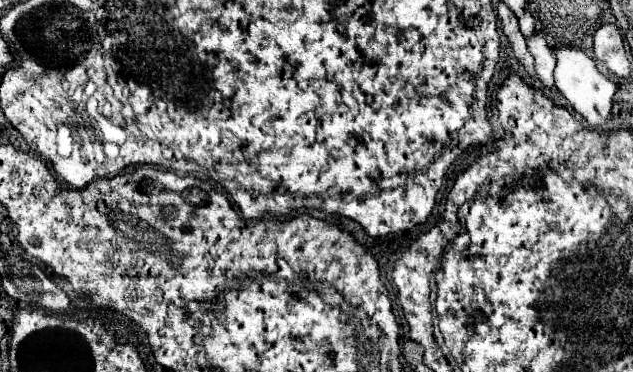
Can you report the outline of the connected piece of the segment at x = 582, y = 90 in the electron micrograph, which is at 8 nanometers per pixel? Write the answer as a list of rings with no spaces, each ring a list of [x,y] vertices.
[[[557,45],[553,49],[553,55],[557,59],[555,67],[555,85],[563,93],[563,97],[573,105],[573,109],[583,115],[583,119],[591,127],[603,127],[607,125],[607,119],[611,117],[611,99],[617,91],[617,85],[609,81],[605,75],[601,75],[595,67],[595,59],[591,59],[585,51],[577,47],[565,47]]]

